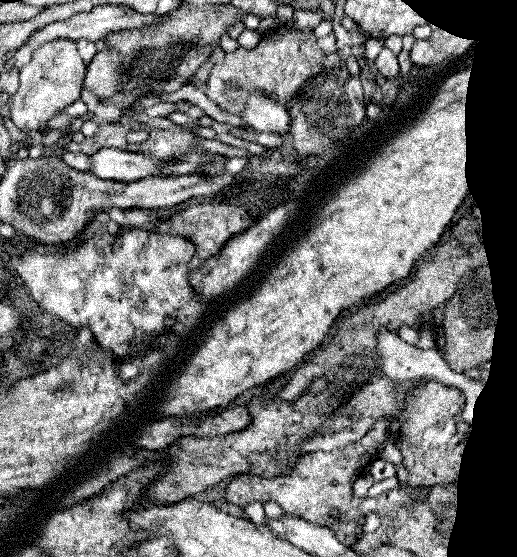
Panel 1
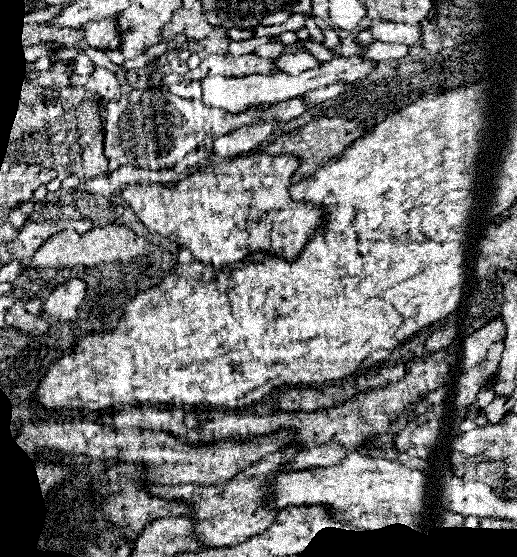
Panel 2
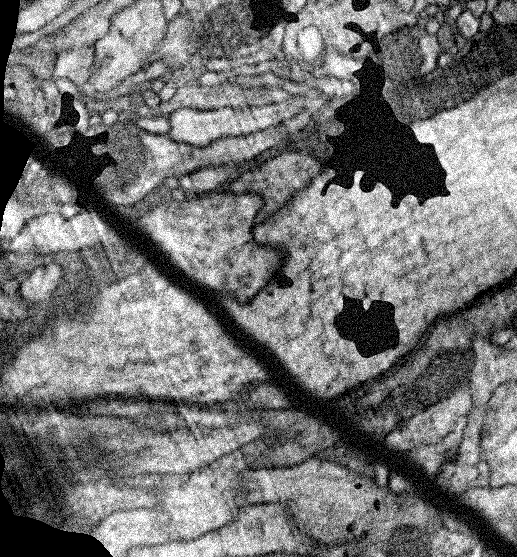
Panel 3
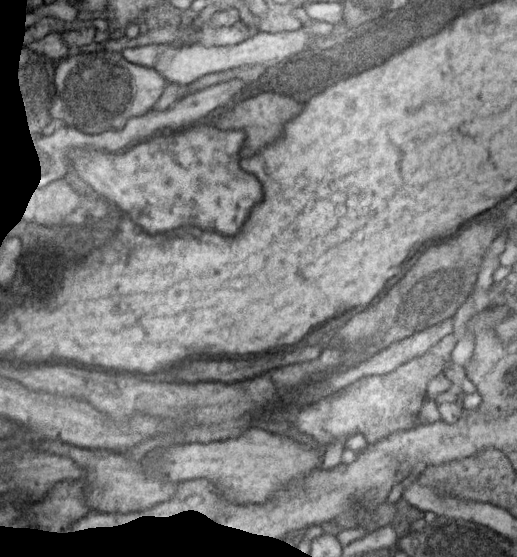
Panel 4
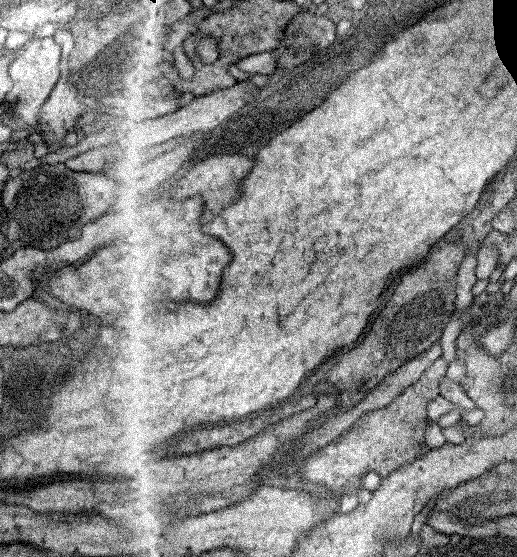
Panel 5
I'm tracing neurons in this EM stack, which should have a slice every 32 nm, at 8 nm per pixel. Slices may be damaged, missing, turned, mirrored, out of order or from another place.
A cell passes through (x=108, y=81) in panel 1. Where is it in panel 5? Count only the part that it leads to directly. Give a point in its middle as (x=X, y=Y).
(x=60, y=114)

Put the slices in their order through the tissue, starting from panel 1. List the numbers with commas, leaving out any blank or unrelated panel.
1, 3, 2, 4, 5

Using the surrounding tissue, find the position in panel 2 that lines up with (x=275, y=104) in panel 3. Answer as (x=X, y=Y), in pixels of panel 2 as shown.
(x=310, y=70)

